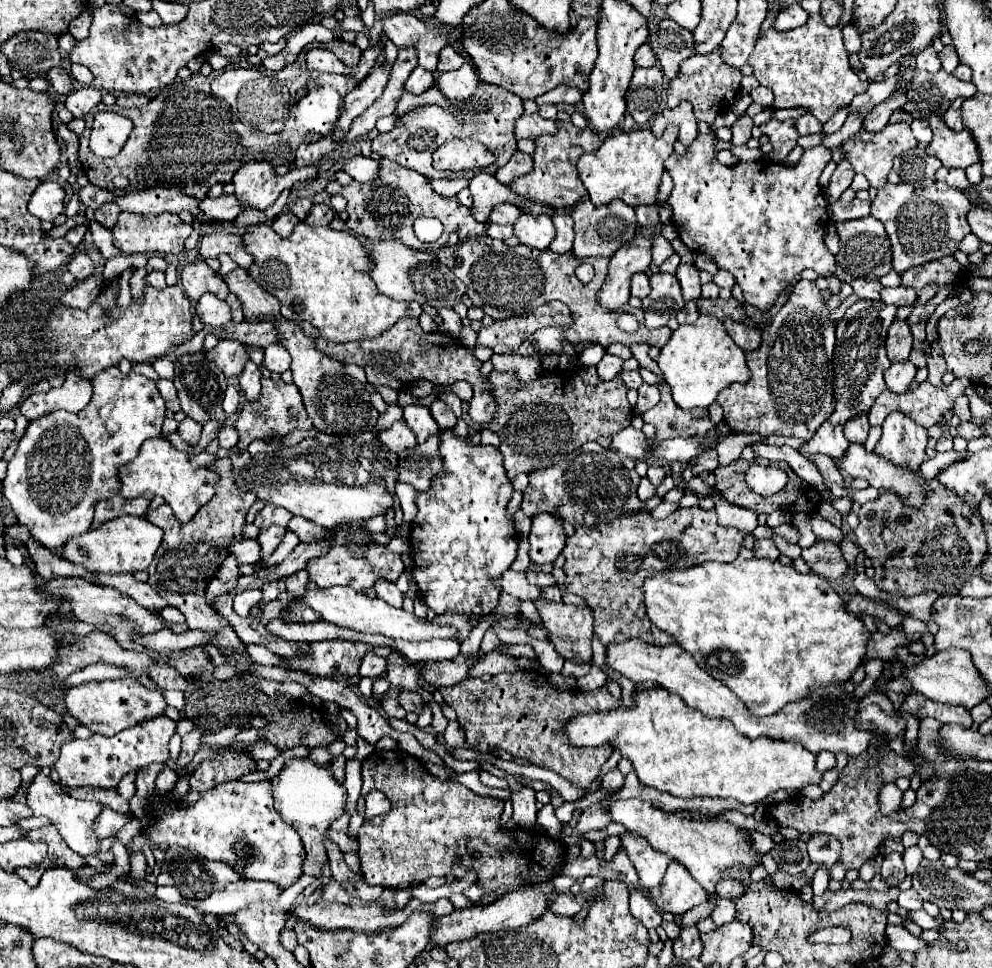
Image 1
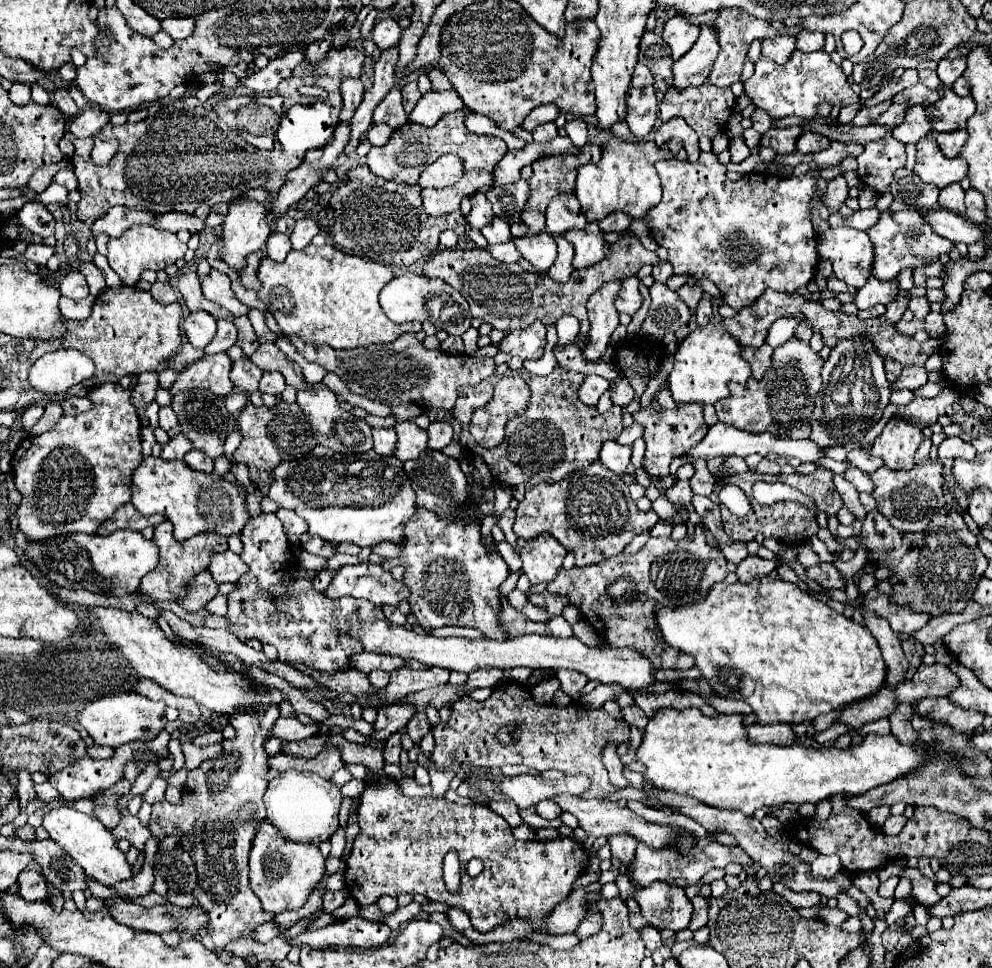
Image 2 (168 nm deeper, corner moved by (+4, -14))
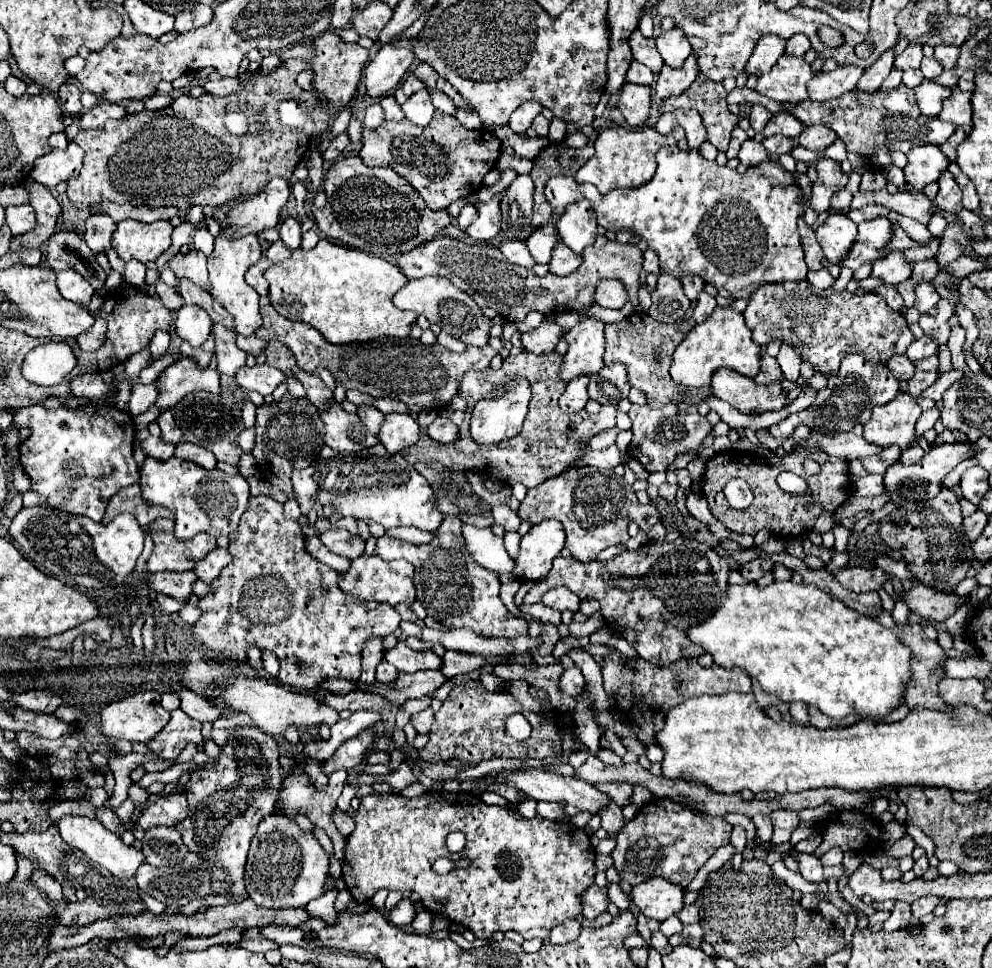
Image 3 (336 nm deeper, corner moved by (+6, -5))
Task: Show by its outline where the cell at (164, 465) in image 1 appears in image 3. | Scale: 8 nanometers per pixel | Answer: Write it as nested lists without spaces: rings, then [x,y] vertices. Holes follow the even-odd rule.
[[[175,456],[167,462],[145,458],[139,484],[143,498],[149,504],[161,504],[175,514],[174,535],[177,540],[191,540],[199,532],[207,532],[215,538],[233,534],[249,502],[249,484],[241,474],[227,476],[219,470],[205,470]]]

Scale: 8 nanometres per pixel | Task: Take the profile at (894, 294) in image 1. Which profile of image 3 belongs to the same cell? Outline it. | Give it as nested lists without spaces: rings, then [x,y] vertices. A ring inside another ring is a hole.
[[[923,282],[923,284],[919,284],[917,288],[915,288],[915,294],[917,294],[917,300],[915,300],[915,308],[919,310],[919,312],[931,312],[935,306],[937,306],[937,302],[939,302],[939,294],[937,294],[937,290],[929,284],[929,282]]]

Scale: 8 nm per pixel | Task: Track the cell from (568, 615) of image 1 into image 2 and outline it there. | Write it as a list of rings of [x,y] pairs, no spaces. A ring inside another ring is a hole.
[[[557,669],[555,677],[561,681],[561,689],[571,695],[573,701],[577,701],[579,691],[587,685],[589,679],[585,679],[585,675],[581,675],[579,671],[565,671],[565,669]]]

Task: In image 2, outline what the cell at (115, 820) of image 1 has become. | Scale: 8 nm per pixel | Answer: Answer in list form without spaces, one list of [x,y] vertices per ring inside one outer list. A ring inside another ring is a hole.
[[[135,815],[121,817],[119,825],[115,829],[111,829],[111,833],[117,841],[127,839],[135,849],[139,849],[141,854],[145,855],[145,843],[149,839],[149,827],[141,825],[141,821]]]

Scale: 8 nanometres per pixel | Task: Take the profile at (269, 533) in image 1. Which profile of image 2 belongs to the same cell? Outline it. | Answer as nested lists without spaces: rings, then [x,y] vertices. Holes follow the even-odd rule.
[[[261,513],[251,519],[241,531],[241,541],[241,559],[249,565],[249,573],[239,579],[239,589],[227,595],[231,633],[239,639],[259,639],[261,643],[275,645],[279,661],[285,663],[305,663],[311,669],[327,673],[347,669],[349,655],[355,655],[363,647],[357,639],[345,635],[345,627],[349,627],[349,623],[383,619],[381,607],[353,597],[325,599],[323,593],[311,589],[313,579],[291,579],[287,573],[289,541],[275,513]]]

